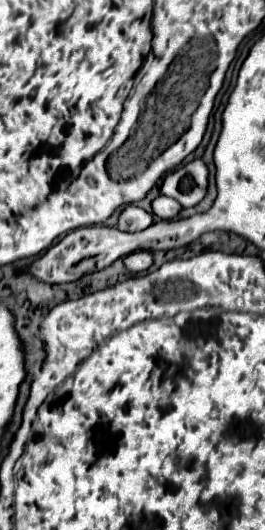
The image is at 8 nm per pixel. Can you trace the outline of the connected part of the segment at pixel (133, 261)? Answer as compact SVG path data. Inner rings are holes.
M132 252L128 256L124 256L124 266L130 272L144 272L148 270L152 264L152 254L150 252Z

